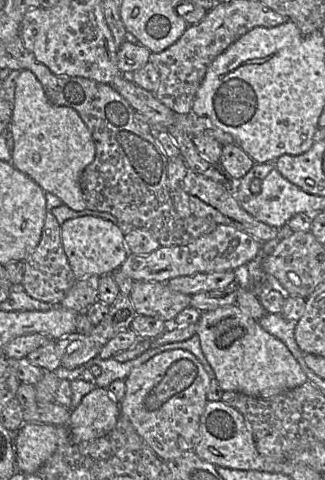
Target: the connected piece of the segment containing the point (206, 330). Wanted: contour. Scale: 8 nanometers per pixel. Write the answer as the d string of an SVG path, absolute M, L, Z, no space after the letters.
M237 304L201 312L196 323L203 354L223 391L255 398L271 398L305 383L308 379L286 345L265 331Z

